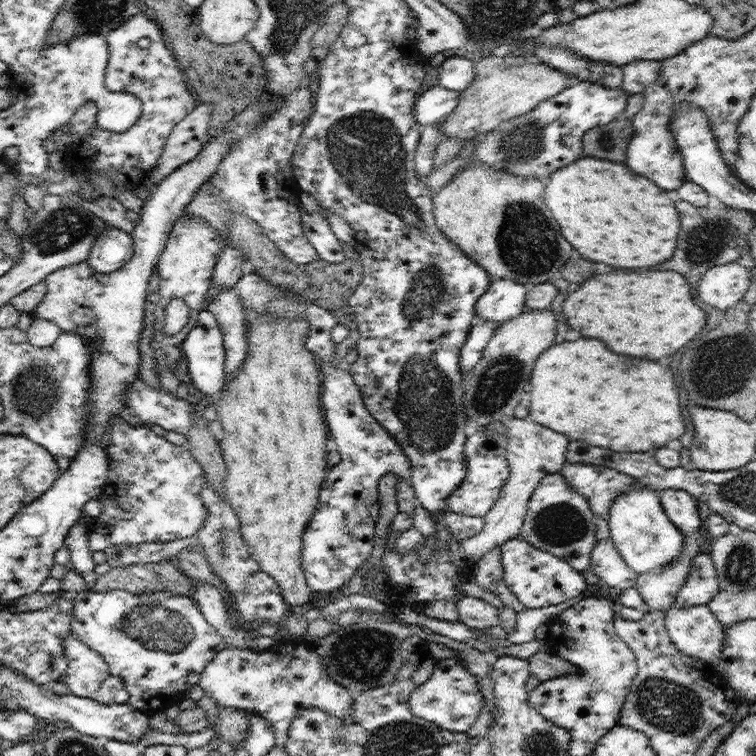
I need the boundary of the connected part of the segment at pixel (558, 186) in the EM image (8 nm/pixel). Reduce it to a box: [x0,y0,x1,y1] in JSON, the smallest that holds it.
[544,158,680,268]

